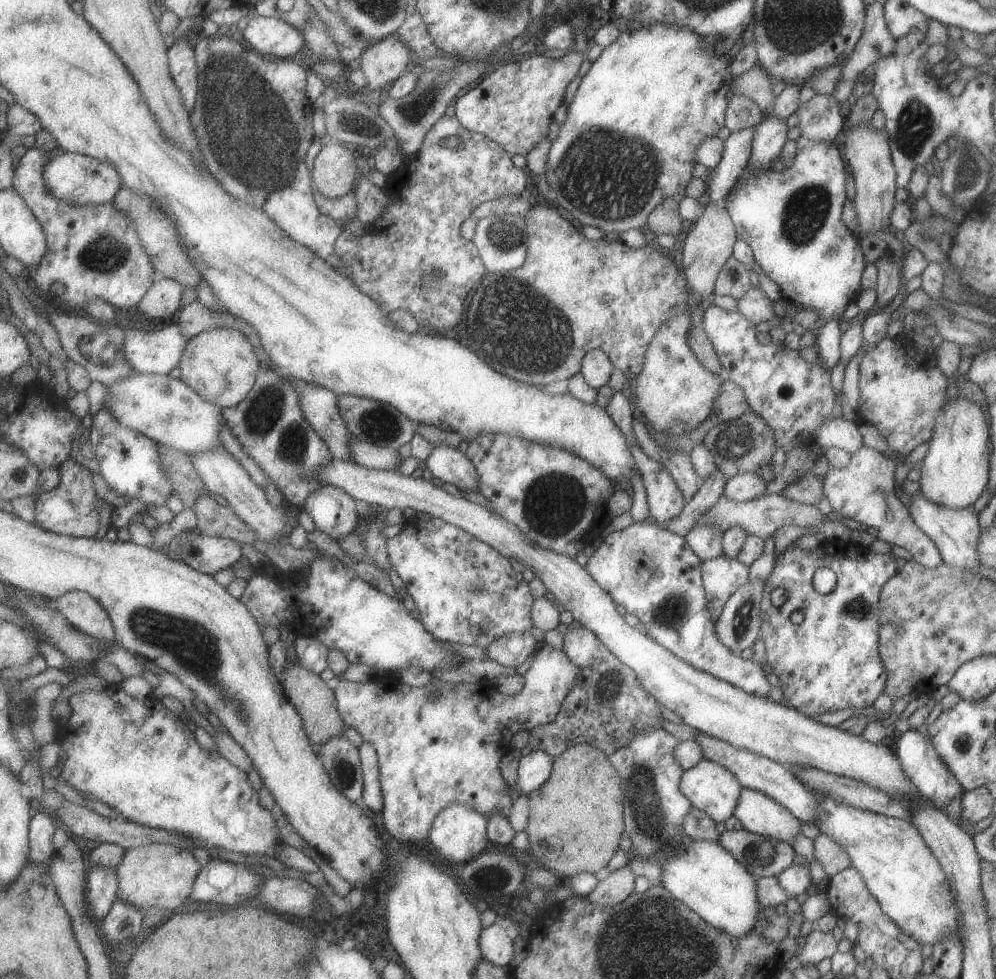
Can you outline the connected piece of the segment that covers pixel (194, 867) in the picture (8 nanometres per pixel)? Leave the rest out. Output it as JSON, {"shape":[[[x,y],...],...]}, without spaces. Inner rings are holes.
{"shape":[[[156,843],[127,849],[123,861],[118,865],[119,900],[129,902],[133,908],[146,912],[151,908],[163,908],[167,914],[190,902],[195,880],[203,866],[193,852],[171,844]]]}

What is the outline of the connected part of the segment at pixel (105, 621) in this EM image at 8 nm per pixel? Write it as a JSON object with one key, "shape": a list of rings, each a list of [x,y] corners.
{"shape":[[[86,591],[63,594],[57,600],[57,608],[77,630],[105,642],[118,642],[109,612],[98,599]]]}

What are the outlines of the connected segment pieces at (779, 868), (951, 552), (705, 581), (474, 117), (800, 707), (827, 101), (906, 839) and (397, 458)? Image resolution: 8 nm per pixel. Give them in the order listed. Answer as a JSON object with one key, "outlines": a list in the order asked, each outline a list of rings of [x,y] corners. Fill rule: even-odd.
{"outlines":[[[[744,829],[724,830],[718,836],[718,844],[754,878],[776,878],[793,863],[795,857],[789,843]]],[[[918,491],[915,496],[911,496],[908,507],[908,516],[913,520],[915,526],[925,534],[939,552],[941,561],[948,566],[969,570],[975,573],[977,570],[977,538],[979,538],[978,515],[973,512],[972,505],[966,508],[947,508],[941,504],[933,504],[923,496],[923,492]]],[[[720,555],[701,561],[700,570],[707,610],[709,610],[711,622],[715,624],[729,596],[750,578],[749,568],[736,559]]],[[[572,49],[562,58],[553,59],[533,53],[512,62],[503,62],[481,83],[461,96],[456,102],[456,117],[472,132],[480,133],[503,146],[511,156],[528,157],[531,150],[549,134],[553,116],[564,104],[565,92],[575,80],[581,56]]],[[[823,544],[823,546],[817,546],[813,550],[801,550],[801,548],[795,548],[795,546],[788,546],[784,552],[781,552],[779,556],[776,556],[776,562],[774,568],[769,574],[769,577],[765,581],[763,586],[763,596],[760,602],[760,637],[765,645],[765,658],[766,664],[771,666],[772,674],[777,676],[779,679],[779,688],[781,688],[781,694],[787,701],[788,707],[792,707],[797,710],[800,714],[811,718],[811,716],[819,716],[825,714],[825,712],[835,712],[836,710],[845,710],[847,708],[860,709],[873,706],[875,700],[880,694],[883,693],[885,688],[885,682],[887,679],[886,670],[883,669],[883,664],[878,656],[878,620],[879,608],[878,599],[880,596],[880,590],[883,584],[887,582],[891,576],[895,575],[896,564],[894,556],[891,553],[887,554],[875,554],[871,552],[868,547],[862,547],[863,553],[860,558],[853,558],[851,555],[848,557],[841,546],[833,544]],[[817,568],[829,568],[836,577],[835,589],[825,595],[818,594],[815,592],[815,588],[812,586],[812,577]],[[795,610],[803,613],[803,622],[801,624],[793,624],[789,620],[789,615]]],[[[815,95],[795,110],[800,136],[810,140],[833,142],[844,125],[844,107],[832,95]]],[[[697,732],[693,740],[701,748],[703,759],[729,770],[741,787],[773,798],[802,824],[813,823],[821,834],[837,842],[849,856],[850,866],[859,872],[883,913],[907,936],[917,940],[920,946],[933,945],[947,934],[957,935],[957,908],[947,878],[917,828],[909,821],[837,804],[833,798],[807,789],[789,772],[789,765],[773,762],[743,748],[735,748],[703,732]]],[[[353,434],[349,448],[351,448],[351,460],[371,469],[398,470],[399,462],[404,461],[399,452],[382,448],[379,444],[364,442]]]]}

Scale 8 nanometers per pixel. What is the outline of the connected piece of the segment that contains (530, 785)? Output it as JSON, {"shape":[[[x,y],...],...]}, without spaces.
{"shape":[[[531,751],[527,756],[522,757],[516,765],[518,770],[516,784],[522,796],[546,784],[551,778],[554,765],[555,759],[547,752]]]}

